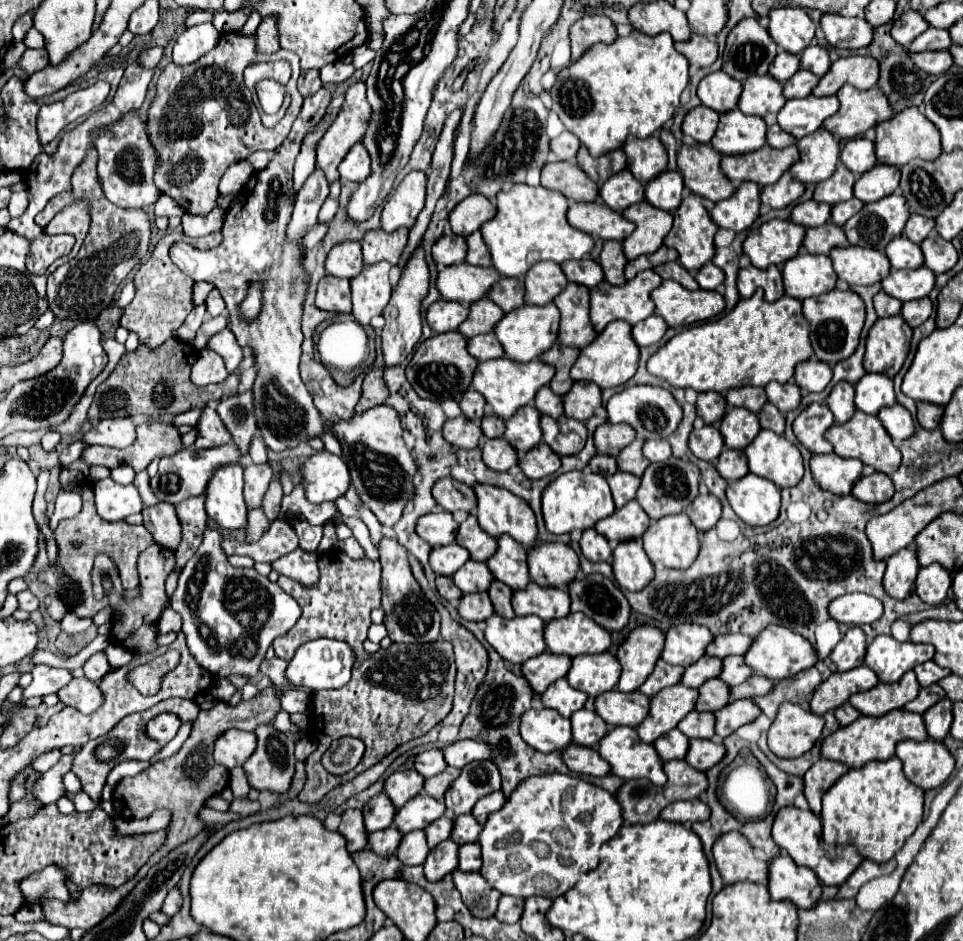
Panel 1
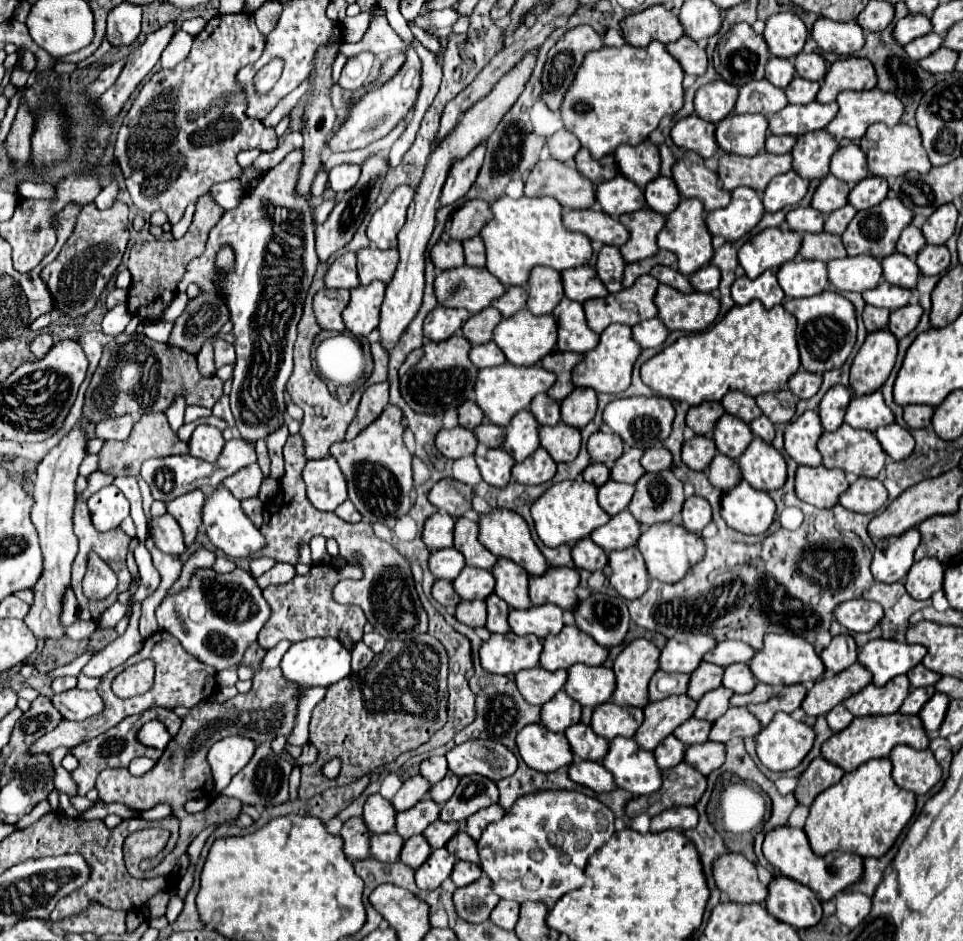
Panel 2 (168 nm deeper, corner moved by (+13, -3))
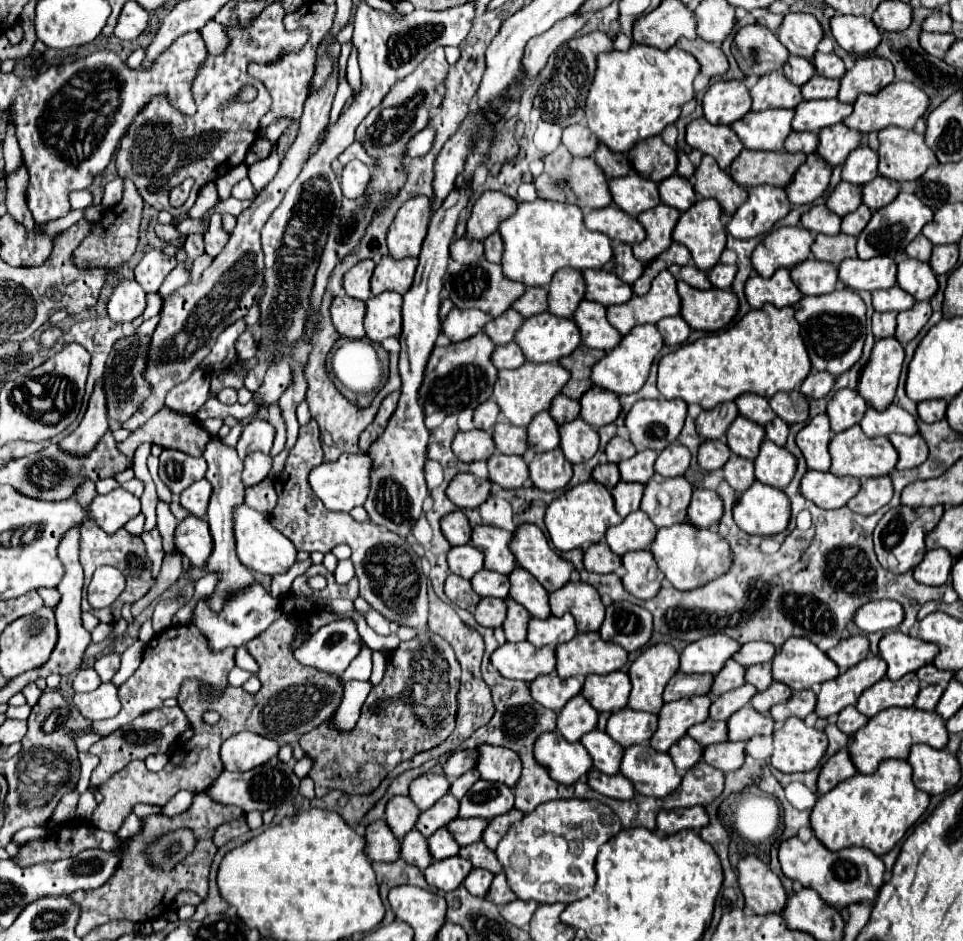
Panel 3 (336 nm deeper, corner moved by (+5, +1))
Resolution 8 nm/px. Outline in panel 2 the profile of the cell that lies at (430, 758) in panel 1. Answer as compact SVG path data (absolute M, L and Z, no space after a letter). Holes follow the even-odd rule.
M429 757L429 759L421 761L421 765L419 765L419 775L423 775L431 785L437 783L439 779L443 779L445 773L447 773L445 757Z

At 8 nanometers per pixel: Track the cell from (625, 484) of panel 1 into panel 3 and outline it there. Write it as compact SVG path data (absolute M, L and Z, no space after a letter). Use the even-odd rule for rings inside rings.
M625 481L617 483L617 487L611 493L613 493L613 499L615 499L615 509L621 517L627 517L629 513L639 509L643 489L645 487L639 485L639 483L625 483Z

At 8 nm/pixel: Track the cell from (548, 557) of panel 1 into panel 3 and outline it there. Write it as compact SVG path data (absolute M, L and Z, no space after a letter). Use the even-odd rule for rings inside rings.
M571 581L563 591L553 591L549 595L549 603L555 617L571 613L577 621L577 629L583 633L599 631L605 619L605 605L601 603L599 593L581 581Z

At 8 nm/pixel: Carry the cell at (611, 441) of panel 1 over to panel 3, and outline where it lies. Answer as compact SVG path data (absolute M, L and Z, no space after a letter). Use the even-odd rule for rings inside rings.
M617 435L617 437L613 437L613 439L607 443L605 453L607 453L609 463L621 463L621 461L625 461L625 459L631 459L631 457L637 453L637 449L633 447L633 443L631 443L629 439L621 439L621 437Z

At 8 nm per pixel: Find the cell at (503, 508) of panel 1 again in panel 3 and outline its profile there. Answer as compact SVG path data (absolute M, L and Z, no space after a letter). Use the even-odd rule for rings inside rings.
M519 527L511 541L519 567L527 569L545 589L553 593L569 583L575 571L573 563L561 559L547 543L539 527Z

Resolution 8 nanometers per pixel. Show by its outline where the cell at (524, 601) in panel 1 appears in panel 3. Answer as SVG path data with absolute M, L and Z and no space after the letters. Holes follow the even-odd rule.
M563 615L563 619L531 619L531 627L527 633L527 641L535 647L557 647L561 643L571 641L577 635L575 619L571 615Z

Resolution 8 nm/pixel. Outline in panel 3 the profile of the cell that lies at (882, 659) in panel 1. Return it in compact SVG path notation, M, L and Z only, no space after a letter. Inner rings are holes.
M891 631L879 641L879 657L887 661L887 677L891 681L933 663L937 653L939 647L935 643L915 639L901 631Z

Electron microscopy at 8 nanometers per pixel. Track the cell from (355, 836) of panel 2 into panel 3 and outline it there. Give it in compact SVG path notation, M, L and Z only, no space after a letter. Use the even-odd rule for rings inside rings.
M375 821L367 827L367 855L371 861L397 861L401 851L401 841L391 833L385 821Z

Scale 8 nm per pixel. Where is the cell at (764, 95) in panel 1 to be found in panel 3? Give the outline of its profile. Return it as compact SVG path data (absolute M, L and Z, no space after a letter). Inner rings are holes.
M771 71L751 87L751 99L753 111L793 109L803 101L803 95L781 71Z

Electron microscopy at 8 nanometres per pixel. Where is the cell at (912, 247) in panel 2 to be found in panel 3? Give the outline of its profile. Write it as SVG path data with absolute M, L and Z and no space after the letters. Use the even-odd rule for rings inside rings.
M917 235L917 237L907 245L905 253L907 253L907 257L911 257L911 259L929 261L929 257L931 257L931 249L933 249L931 241L929 241L927 237L923 237L923 235Z

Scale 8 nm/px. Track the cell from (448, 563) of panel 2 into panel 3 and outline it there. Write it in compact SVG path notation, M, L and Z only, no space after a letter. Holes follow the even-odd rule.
M469 543L461 547L453 547L447 555L447 561L451 573L461 575L463 579L471 579L477 571L483 569L483 553Z

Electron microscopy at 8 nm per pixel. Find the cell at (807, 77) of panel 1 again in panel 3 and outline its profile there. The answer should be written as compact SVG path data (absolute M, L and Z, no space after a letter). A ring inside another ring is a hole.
M813 75L803 87L803 99L835 99L839 93L841 81L839 79L829 79L821 75Z

